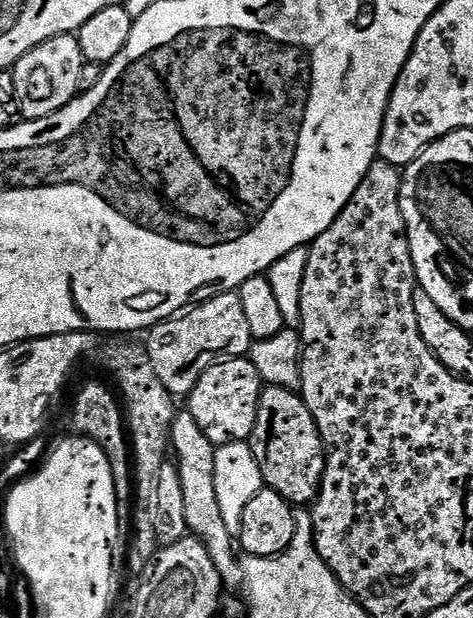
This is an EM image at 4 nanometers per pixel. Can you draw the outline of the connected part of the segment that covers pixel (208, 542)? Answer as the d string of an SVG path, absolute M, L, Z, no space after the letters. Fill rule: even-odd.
M189 410L179 411L174 418L173 430L170 432L171 449L176 452L176 463L178 473L180 474L180 486L183 487L184 497L184 514L187 517L189 533L197 537L198 540L204 542L205 549L208 550L208 556L212 559L212 564L216 566L217 573L220 574L223 589L238 591L244 586L243 568L239 560L234 534L228 530L228 526L224 523L224 518L221 517L220 504L216 497L215 486L215 454L217 447L208 439L207 435L200 430L200 426L196 425L196 420L192 418Z

